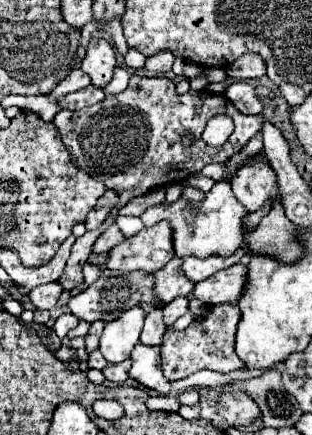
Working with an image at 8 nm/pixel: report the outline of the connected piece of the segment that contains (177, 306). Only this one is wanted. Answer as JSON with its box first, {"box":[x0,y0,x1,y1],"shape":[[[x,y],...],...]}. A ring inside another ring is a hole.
{"box":[164,296,188,326],"shape":[[[180,296],[180,298],[172,300],[170,304],[164,306],[164,324],[172,326],[182,314],[186,314],[186,310],[188,310],[188,298]]]}

